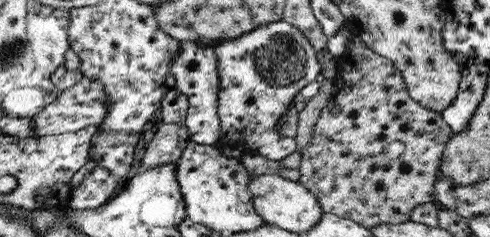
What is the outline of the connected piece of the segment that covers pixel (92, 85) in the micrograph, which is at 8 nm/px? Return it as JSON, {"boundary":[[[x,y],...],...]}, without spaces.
{"boundary":[[[82,75],[77,85],[60,90],[58,99],[53,100],[43,111],[33,116],[33,132],[38,136],[76,132],[86,127],[101,126],[109,115],[110,100],[101,82]]]}

